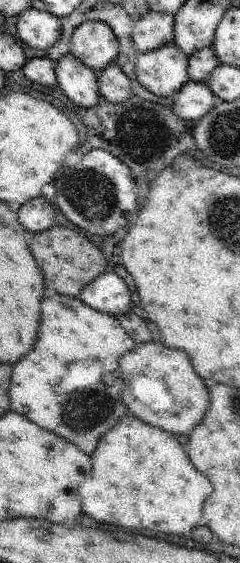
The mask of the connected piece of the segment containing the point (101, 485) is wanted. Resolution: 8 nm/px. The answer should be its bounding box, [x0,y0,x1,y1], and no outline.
[78,413,210,535]

